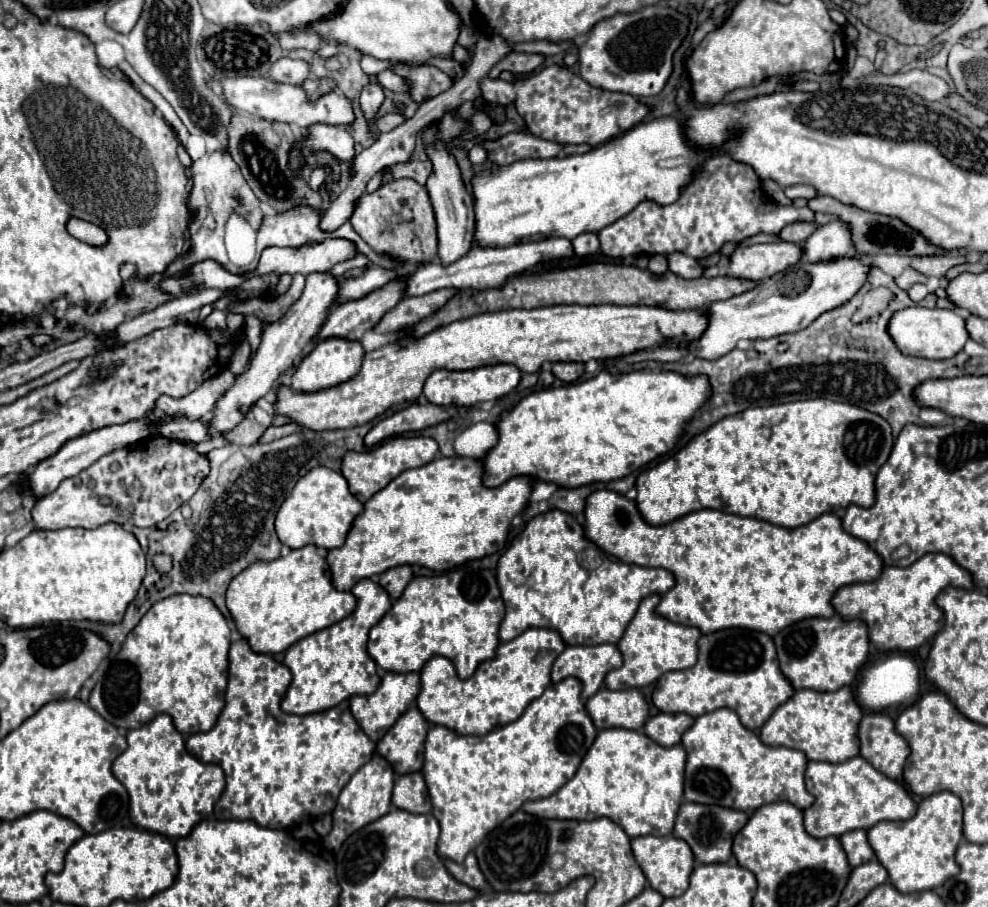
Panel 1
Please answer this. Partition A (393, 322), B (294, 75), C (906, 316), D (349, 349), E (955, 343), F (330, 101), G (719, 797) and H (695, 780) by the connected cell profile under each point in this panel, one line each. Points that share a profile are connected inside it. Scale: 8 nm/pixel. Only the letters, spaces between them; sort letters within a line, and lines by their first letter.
A
B
C E
D
F
G H

